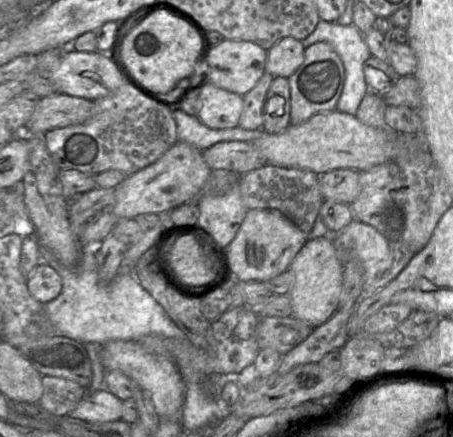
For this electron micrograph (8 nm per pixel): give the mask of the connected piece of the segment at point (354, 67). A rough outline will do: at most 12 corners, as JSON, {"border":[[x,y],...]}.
{"border":[[320,19],[302,41],[332,45],[345,83],[335,110],[356,115],[370,91],[364,63],[372,55],[353,24]]}

